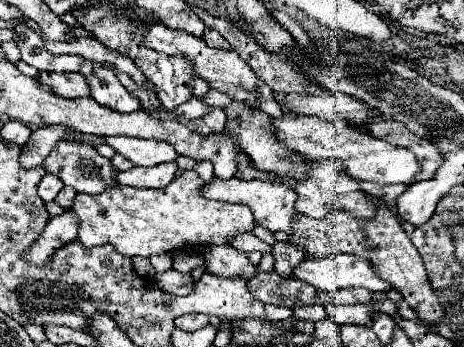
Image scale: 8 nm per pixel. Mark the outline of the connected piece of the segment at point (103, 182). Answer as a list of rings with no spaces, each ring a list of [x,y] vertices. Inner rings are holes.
[[[75,140],[57,142],[55,148],[51,150],[51,154],[43,160],[43,168],[47,172],[59,176],[63,180],[63,184],[67,184],[67,186],[71,186],[83,194],[99,194],[101,190],[117,184],[113,178],[117,174],[117,170],[111,166],[111,162],[107,158],[103,158],[101,154],[97,154],[95,146],[75,142]]]

